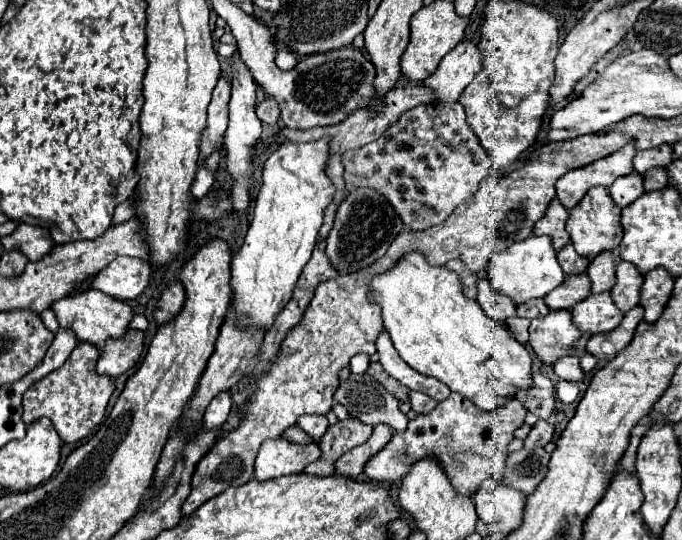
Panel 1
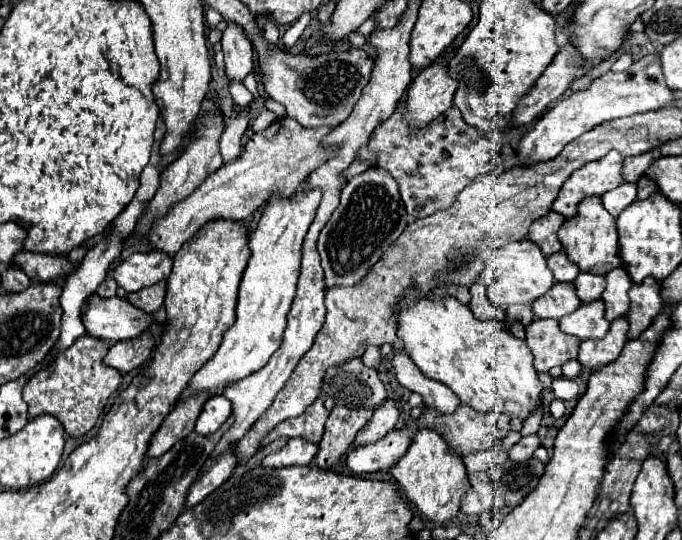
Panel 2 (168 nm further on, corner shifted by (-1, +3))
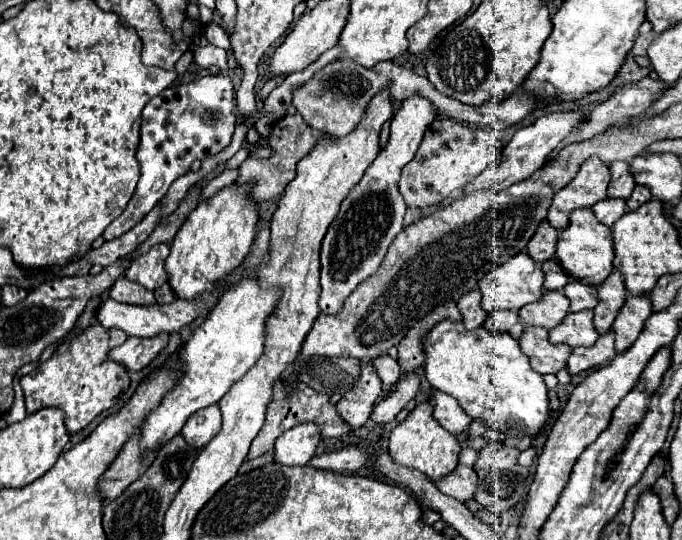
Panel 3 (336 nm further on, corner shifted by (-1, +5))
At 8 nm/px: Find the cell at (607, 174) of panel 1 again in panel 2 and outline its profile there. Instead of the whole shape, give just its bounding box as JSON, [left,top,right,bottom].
[553,150,623,218]

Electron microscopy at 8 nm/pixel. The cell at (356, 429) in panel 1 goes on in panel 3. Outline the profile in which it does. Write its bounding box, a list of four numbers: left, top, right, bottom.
[337,362,381,430]

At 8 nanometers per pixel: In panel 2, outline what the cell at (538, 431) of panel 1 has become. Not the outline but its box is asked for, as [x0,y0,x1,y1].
[509,434,541,462]

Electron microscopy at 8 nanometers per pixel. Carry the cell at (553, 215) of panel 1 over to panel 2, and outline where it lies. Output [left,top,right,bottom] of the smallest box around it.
[527,210,565,256]

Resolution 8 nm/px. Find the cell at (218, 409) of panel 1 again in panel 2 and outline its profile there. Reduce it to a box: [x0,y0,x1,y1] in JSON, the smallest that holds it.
[195,396,231,436]

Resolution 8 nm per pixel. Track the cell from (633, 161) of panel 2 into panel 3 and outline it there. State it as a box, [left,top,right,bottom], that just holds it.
[607,162,635,200]

